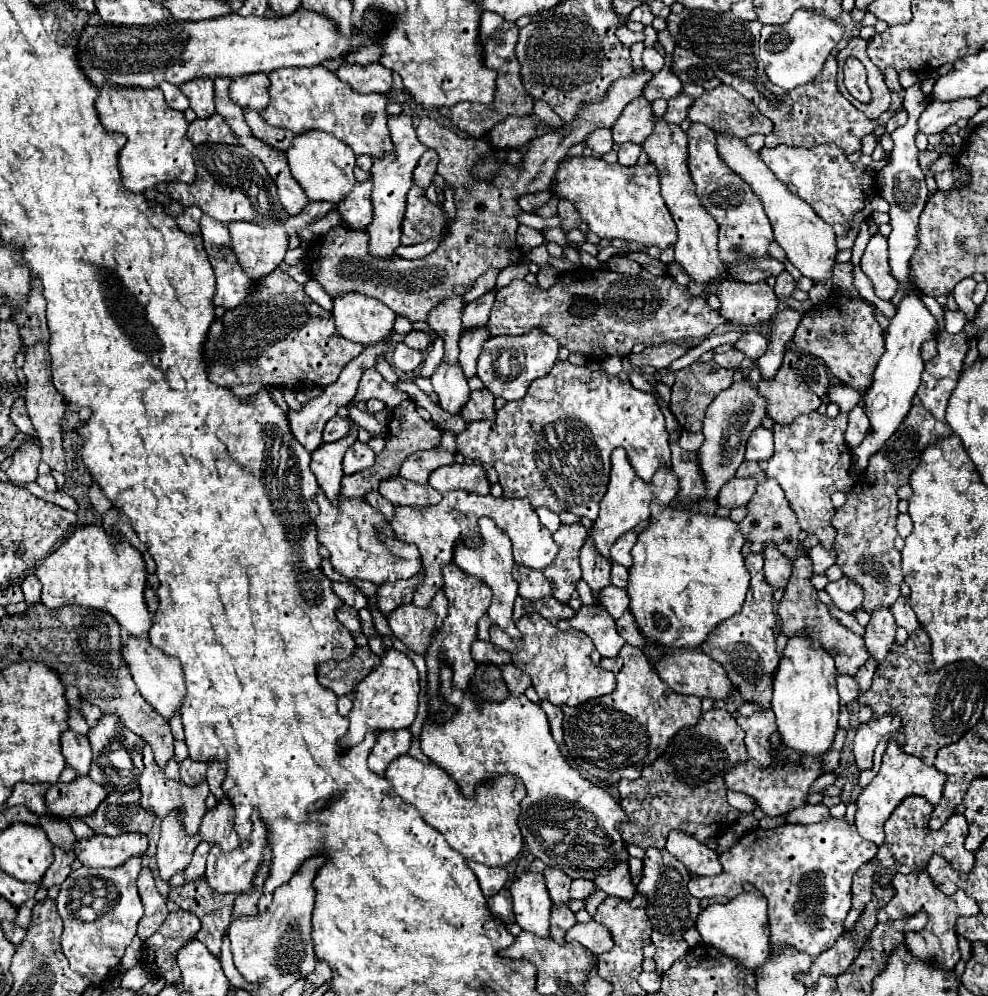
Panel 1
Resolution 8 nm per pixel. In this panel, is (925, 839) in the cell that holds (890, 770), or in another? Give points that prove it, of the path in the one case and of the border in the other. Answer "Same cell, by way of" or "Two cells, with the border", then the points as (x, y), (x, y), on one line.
Two cells, with the border (879, 847), (885, 840), (885, 823), (896, 809), (896, 806), (906, 796), (922, 795), (934, 806)

